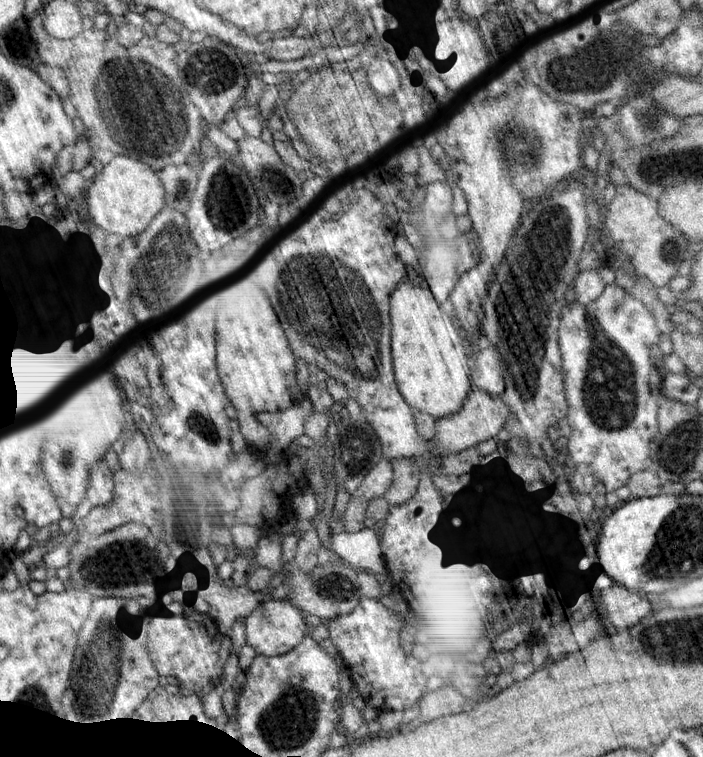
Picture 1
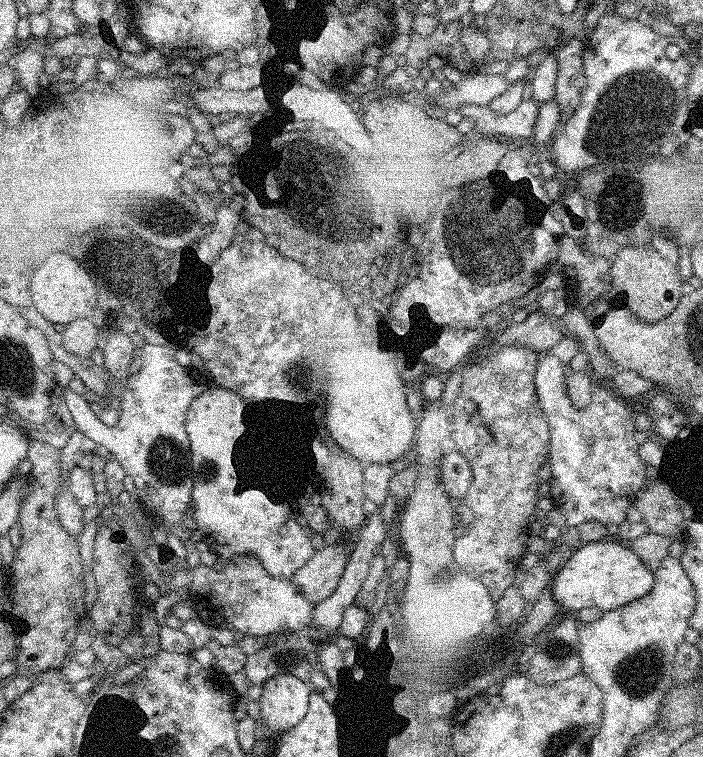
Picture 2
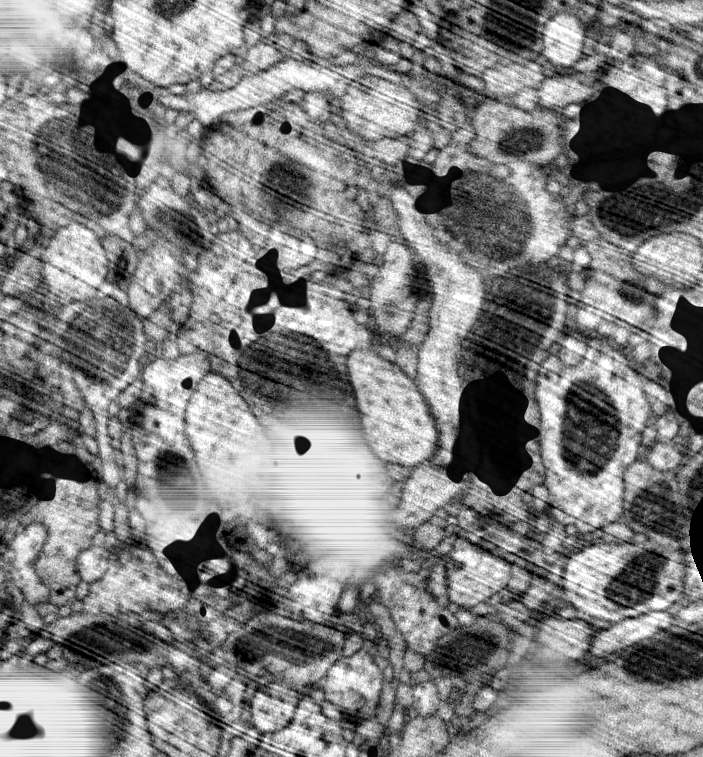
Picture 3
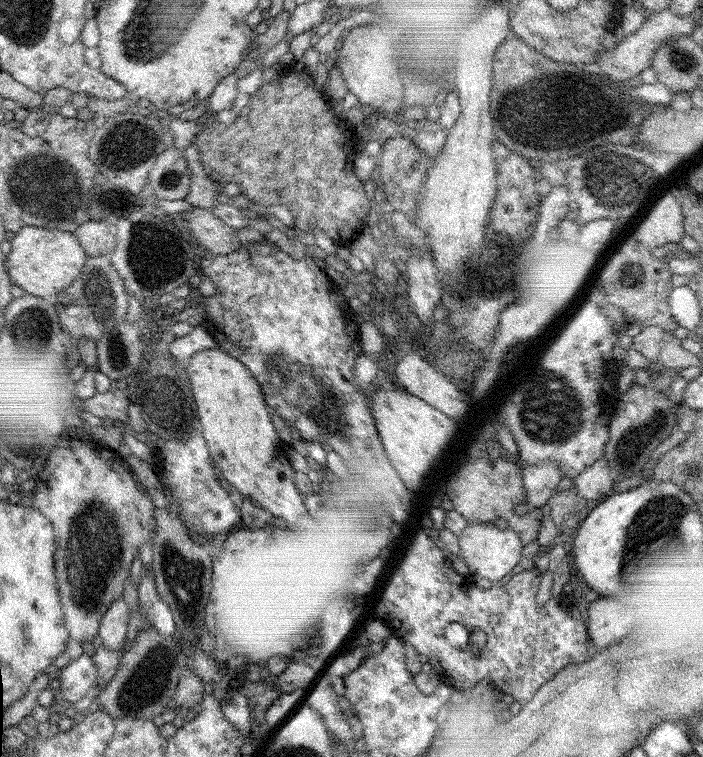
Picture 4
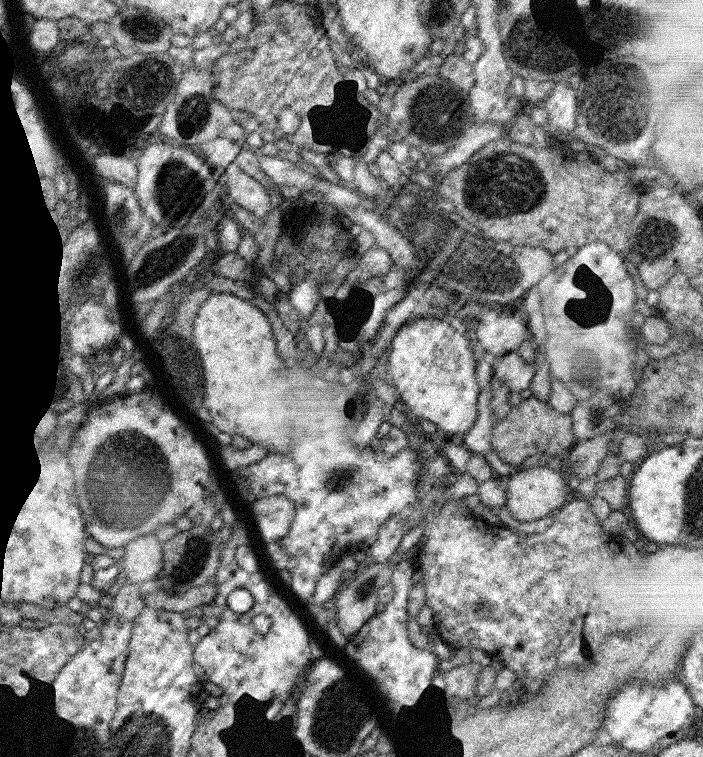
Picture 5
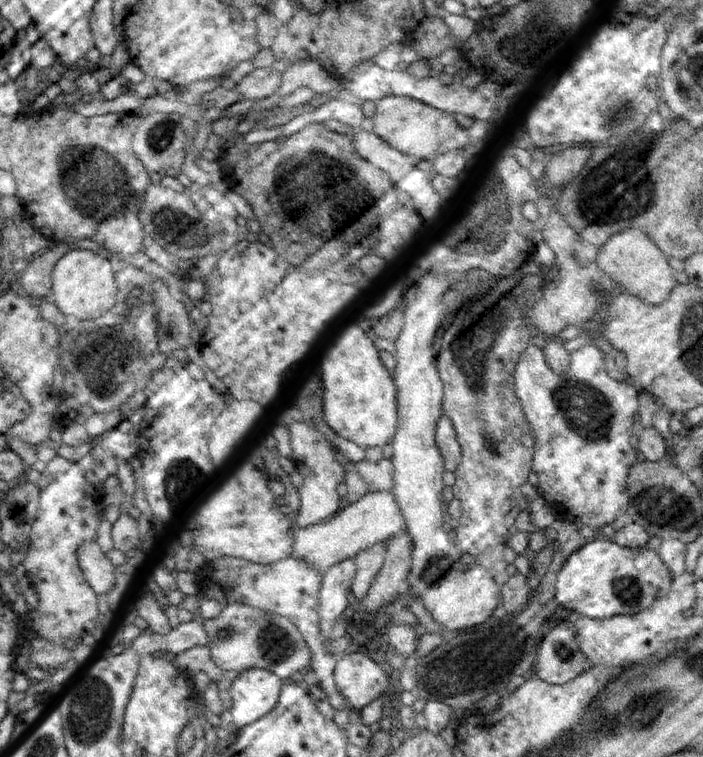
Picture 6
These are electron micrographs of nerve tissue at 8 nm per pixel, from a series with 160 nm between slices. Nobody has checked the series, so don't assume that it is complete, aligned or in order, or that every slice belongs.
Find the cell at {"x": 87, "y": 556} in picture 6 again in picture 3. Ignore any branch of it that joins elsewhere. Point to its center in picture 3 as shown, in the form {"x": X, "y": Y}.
{"x": 92, "y": 562}

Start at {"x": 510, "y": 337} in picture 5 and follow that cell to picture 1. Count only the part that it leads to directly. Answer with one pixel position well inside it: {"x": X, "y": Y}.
{"x": 488, "y": 372}

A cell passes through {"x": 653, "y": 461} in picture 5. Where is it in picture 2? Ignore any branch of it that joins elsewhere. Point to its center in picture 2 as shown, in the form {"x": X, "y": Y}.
{"x": 605, "y": 576}

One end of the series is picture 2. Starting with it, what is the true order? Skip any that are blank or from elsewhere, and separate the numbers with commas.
2, 6, 3, 1, 4, 5

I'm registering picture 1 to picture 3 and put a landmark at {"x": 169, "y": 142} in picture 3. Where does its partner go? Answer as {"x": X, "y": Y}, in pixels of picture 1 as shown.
{"x": 246, "y": 88}

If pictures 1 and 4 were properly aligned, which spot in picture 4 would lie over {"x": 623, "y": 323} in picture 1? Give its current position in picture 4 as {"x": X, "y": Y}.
{"x": 581, "y": 348}

